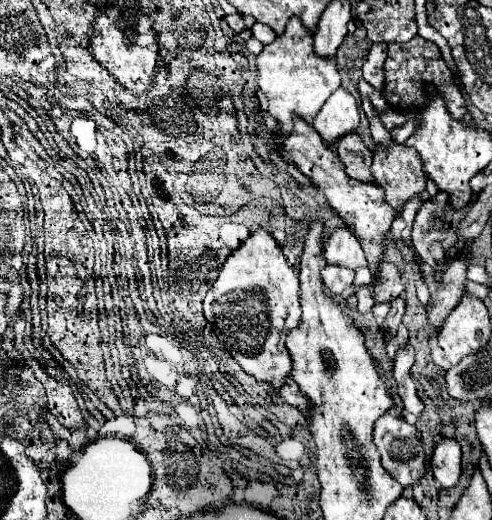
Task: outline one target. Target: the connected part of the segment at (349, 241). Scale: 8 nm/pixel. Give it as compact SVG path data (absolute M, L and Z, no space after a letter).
M340 225L334 229L334 233L330 235L326 247L324 247L324 255L326 261L330 265L342 265L348 269L358 269L358 267L366 267L366 255L358 243L358 239L354 237L354 233Z

